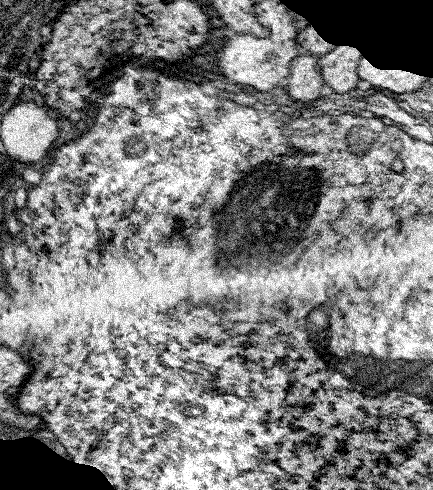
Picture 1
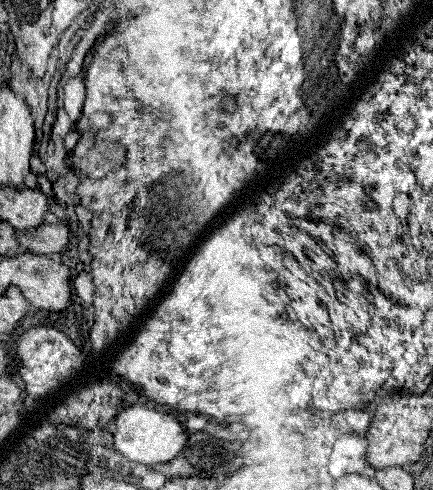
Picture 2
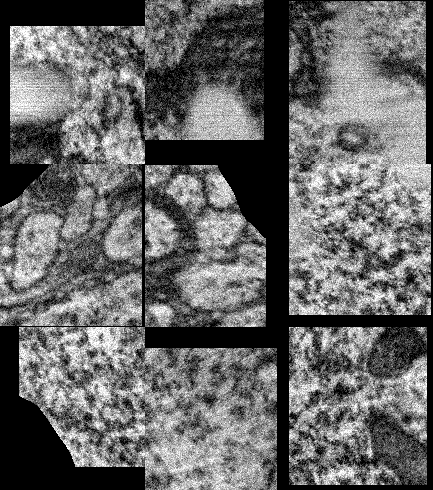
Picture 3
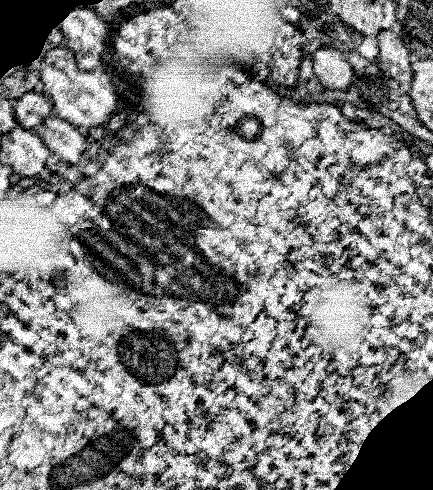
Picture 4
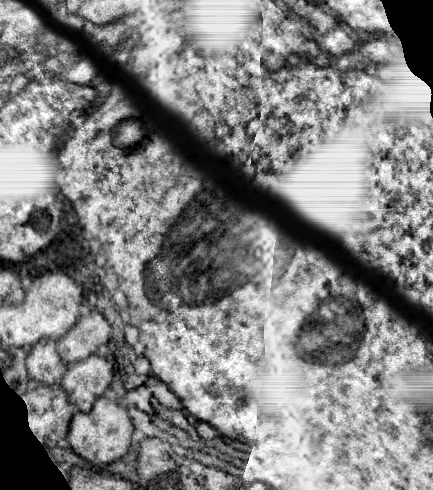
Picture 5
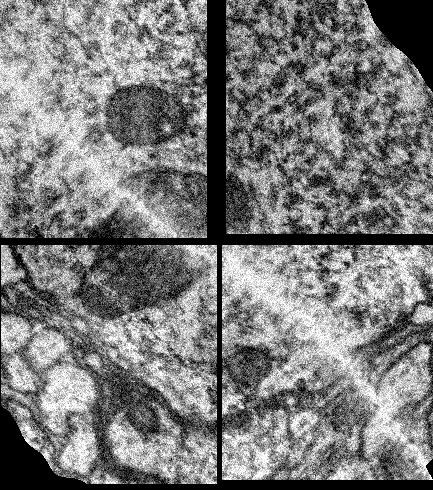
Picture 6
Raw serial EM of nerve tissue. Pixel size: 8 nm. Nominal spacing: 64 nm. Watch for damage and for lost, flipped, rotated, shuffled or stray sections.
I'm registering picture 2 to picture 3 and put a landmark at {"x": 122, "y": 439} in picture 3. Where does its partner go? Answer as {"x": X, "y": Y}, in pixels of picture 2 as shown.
{"x": 392, "y": 115}

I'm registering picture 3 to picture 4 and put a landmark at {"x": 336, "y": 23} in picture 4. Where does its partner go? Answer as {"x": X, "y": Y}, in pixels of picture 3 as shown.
{"x": 132, "y": 186}

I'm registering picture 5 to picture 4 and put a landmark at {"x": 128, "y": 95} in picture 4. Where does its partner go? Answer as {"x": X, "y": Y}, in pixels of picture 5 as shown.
{"x": 63, "y": 252}

